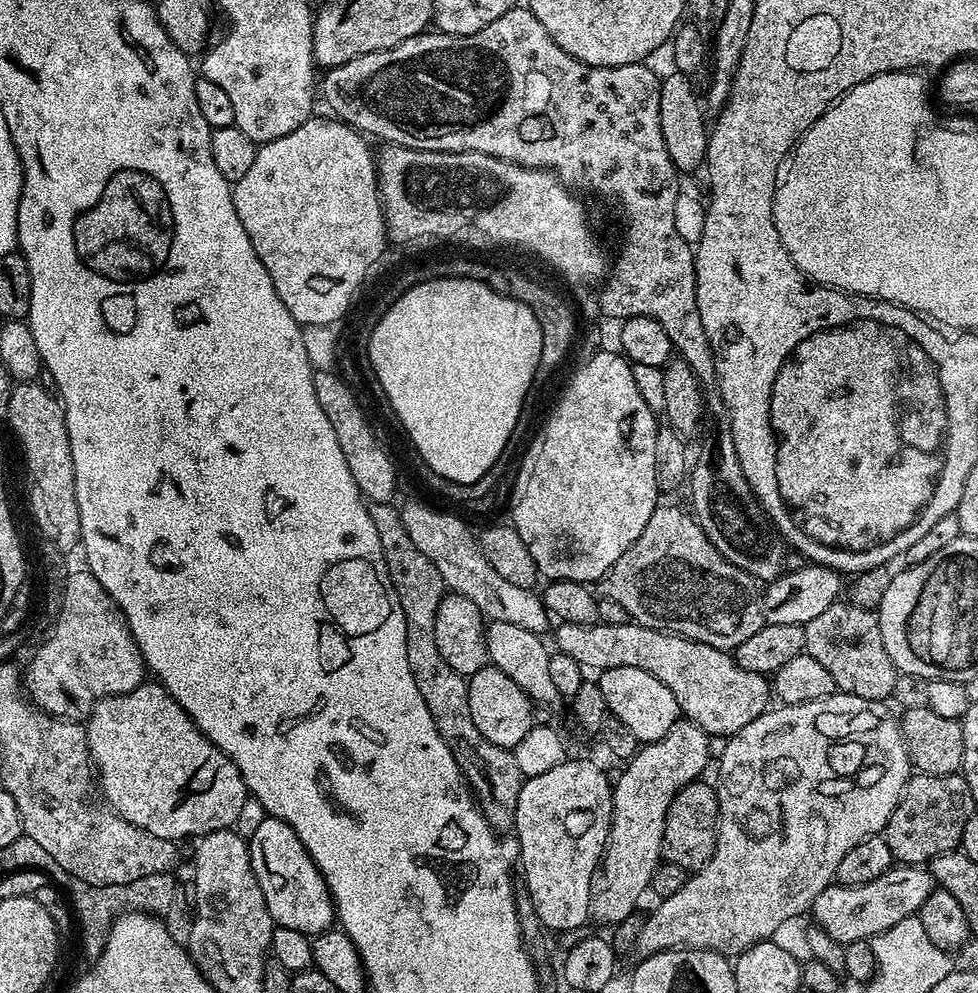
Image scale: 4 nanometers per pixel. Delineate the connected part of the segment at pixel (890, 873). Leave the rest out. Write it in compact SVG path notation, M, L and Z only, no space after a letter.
M915 865L894 866L879 875L872 882L843 885L829 884L818 898L814 898L810 909L815 927L826 930L830 938L840 944L862 942L892 928L900 920L919 913L928 896L936 889L936 883L929 869Z

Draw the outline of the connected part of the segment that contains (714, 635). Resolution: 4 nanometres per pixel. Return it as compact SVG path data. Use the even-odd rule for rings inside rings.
M661 503L650 514L650 522L638 534L634 546L614 562L611 570L599 581L599 595L613 599L624 606L631 619L648 628L657 628L660 632L672 632L676 636L684 636L687 640L697 640L706 646L734 650L750 634L758 634L758 630L766 623L762 610L761 589L756 577L743 572L738 566L731 564L706 538L695 515L691 511L683 512L672 504Z

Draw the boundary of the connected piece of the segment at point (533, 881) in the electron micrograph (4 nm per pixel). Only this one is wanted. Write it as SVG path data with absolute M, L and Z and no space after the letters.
M575 758L564 760L562 766L554 766L547 774L525 779L518 794L514 839L518 845L519 867L524 867L523 887L528 889L528 897L545 929L572 932L589 923L592 878L603 861L612 825L612 789L610 776L608 780L594 761Z

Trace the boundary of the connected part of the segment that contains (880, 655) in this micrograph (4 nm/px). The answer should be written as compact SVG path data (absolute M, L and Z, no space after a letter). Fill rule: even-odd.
M837 602L830 610L818 614L814 622L805 624L804 633L804 652L822 662L839 691L881 702L892 696L898 673L894 662L890 662L890 654L886 654L880 618L873 609L860 608L851 602Z

